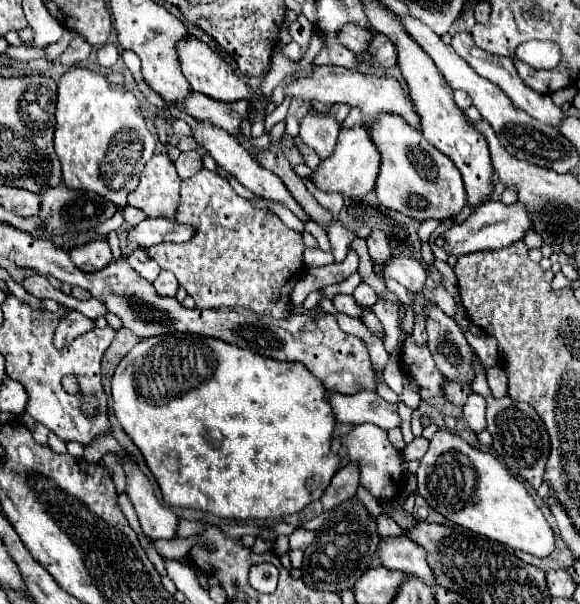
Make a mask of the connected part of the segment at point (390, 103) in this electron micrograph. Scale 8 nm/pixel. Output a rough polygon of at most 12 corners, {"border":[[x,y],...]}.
{"border":[[314,67],[286,95],[346,103],[364,127],[394,113],[420,129],[408,93],[392,77]]}

